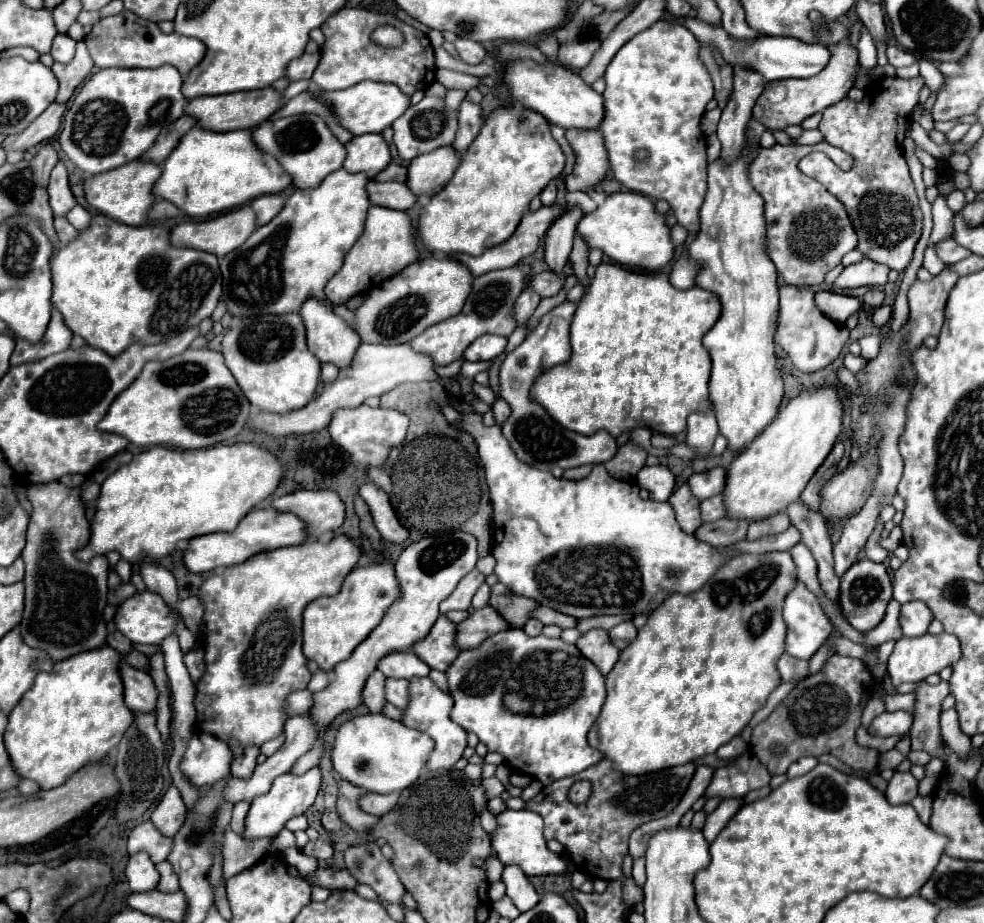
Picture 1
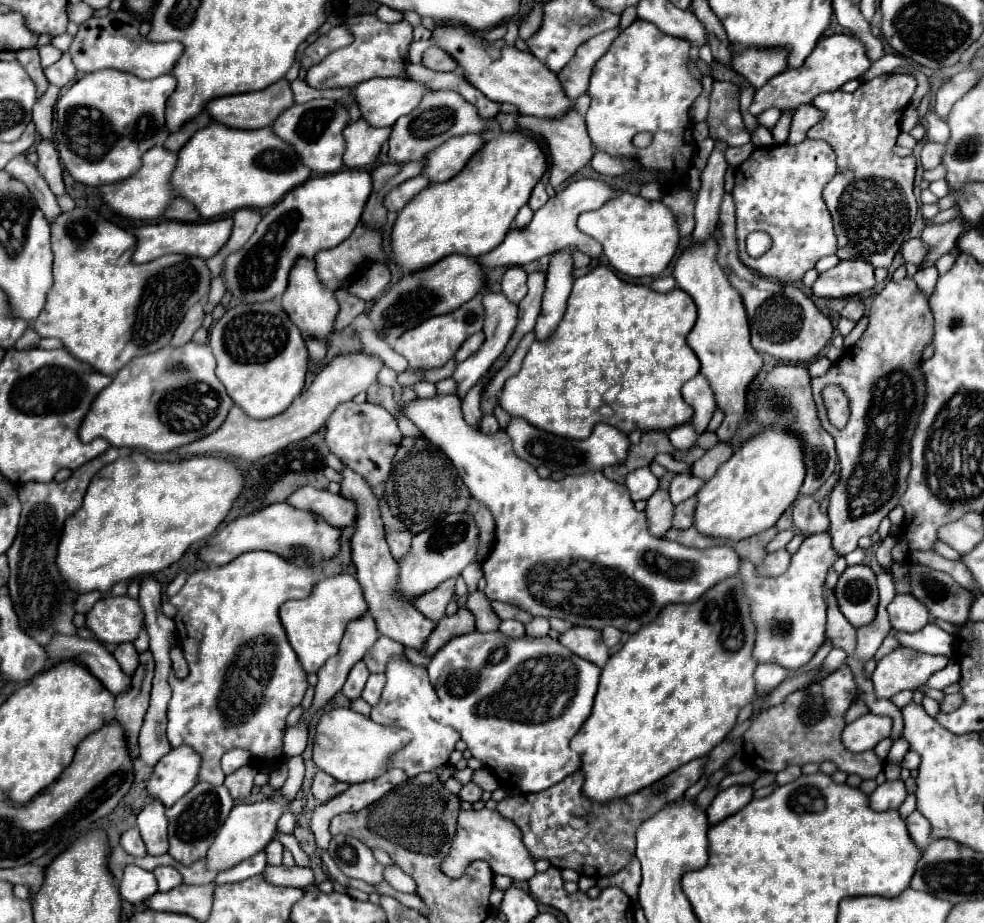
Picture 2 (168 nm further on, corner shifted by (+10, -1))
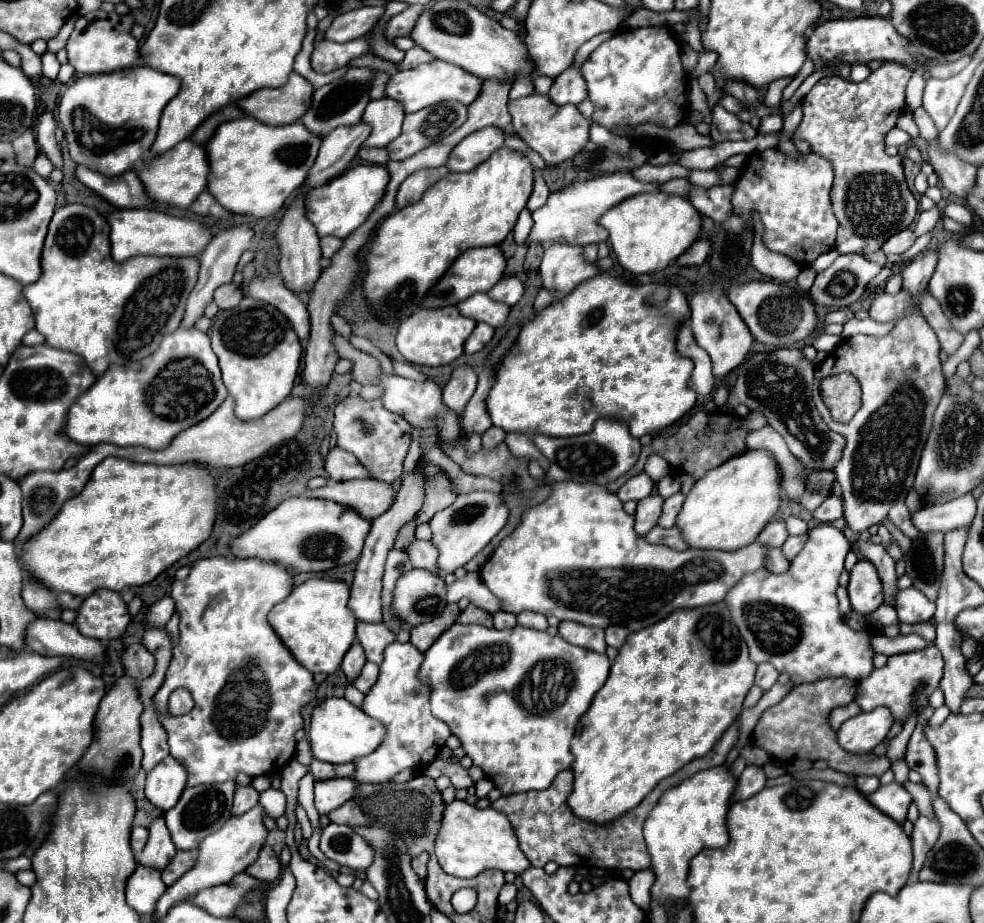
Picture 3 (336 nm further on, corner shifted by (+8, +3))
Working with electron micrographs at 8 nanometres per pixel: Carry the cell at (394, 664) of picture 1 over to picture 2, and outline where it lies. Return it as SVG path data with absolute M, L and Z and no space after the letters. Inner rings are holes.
M378 637L374 647L362 657L362 661L368 665L370 673L384 673L386 665L392 657L404 657L404 647L396 641L390 641L388 637Z

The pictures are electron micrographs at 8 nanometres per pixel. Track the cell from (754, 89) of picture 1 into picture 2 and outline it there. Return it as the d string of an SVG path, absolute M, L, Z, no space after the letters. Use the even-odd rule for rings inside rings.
M716 141L714 151L702 171L702 189L698 193L696 199L696 227L694 227L694 241L704 241L718 223L718 215L720 215L720 201L724 199L724 173L728 169L724 151L728 149L728 145L724 145L724 141Z

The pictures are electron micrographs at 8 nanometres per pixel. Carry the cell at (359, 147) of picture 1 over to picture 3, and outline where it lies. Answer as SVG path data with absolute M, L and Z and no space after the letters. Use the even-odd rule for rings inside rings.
M390 97L370 101L362 119L372 125L372 133L364 141L364 147L386 147L400 135L404 115L406 113L400 101L394 101Z

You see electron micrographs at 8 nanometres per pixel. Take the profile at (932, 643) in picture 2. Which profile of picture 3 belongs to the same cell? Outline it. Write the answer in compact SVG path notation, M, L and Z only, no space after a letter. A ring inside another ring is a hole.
M880 605L874 613L866 615L866 619L868 621L878 621L882 627L888 627L898 621L896 613L894 613L894 607L890 607L890 605Z

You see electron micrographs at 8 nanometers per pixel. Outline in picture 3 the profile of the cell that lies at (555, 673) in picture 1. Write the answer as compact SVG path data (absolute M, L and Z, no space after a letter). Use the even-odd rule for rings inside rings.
M454 623L424 653L424 661L422 661L422 667L418 669L418 677L420 677L422 683L426 683L430 687L430 707L432 707L434 717L442 719L450 727L452 735L456 735L460 739L464 753L472 759L472 765L480 767L484 771L484 775L494 783L494 787L502 795L512 795L512 793L524 793L524 791L532 791L532 789L546 789L562 769L570 769L570 765L574 761L574 757L570 753L570 741L574 737L576 723L586 713L586 709L590 707L598 689L606 683L608 671L610 671L610 661L608 661L606 655L570 645L562 637L550 635L548 631L538 631L538 629L530 629L530 627L522 627L522 625L498 631L498 629L488 629L488 627L482 627L482 625Z

